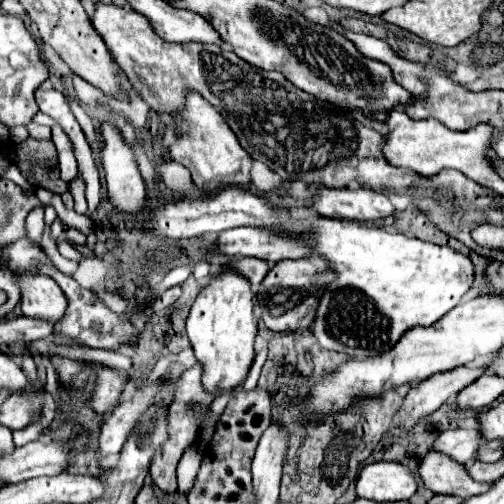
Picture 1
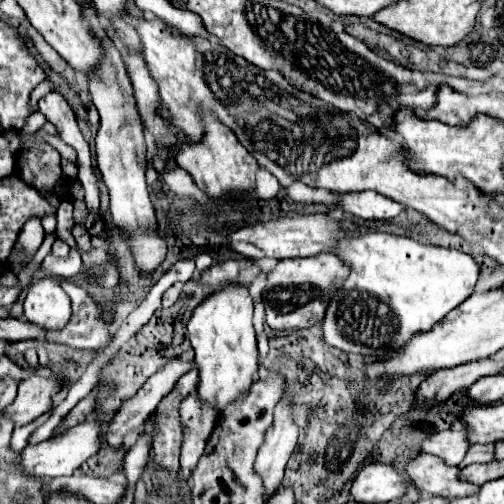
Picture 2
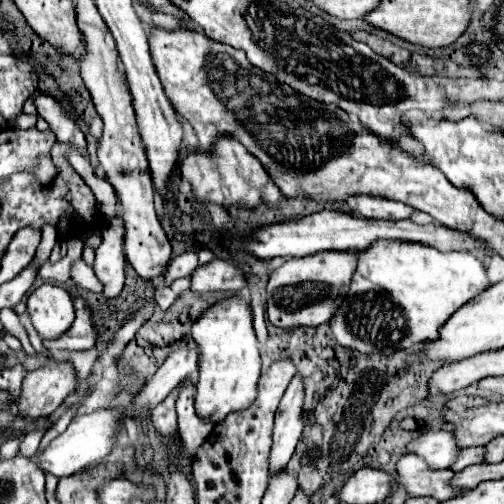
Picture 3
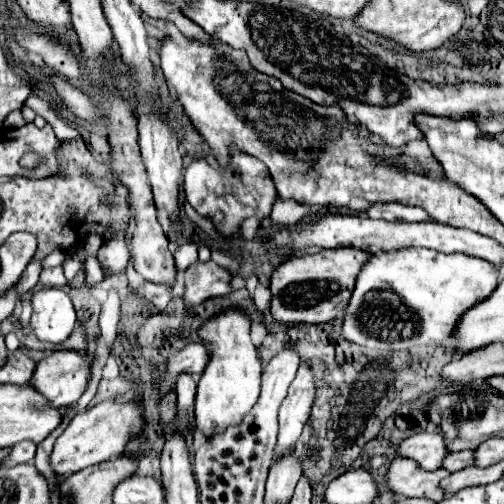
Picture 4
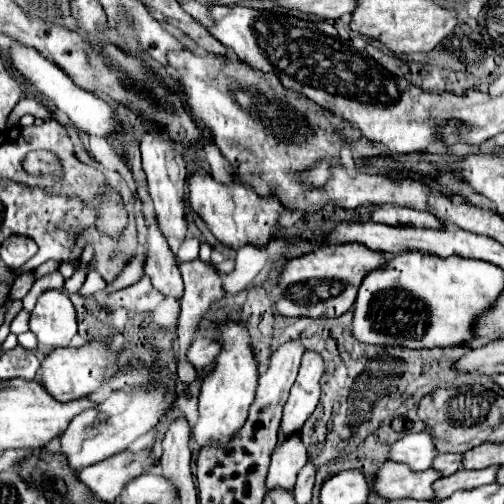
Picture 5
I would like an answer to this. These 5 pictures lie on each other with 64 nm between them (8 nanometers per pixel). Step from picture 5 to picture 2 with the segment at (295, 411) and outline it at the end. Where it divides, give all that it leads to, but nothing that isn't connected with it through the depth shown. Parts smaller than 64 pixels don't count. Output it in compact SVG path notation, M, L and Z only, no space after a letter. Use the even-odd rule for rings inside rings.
M282 400L274 410L274 422L266 430L264 442L254 462L254 470L262 478L262 484L266 490L264 500L274 496L276 490L280 488L286 462L292 456L292 450L296 446L298 428L292 422L290 414L292 414L292 402Z

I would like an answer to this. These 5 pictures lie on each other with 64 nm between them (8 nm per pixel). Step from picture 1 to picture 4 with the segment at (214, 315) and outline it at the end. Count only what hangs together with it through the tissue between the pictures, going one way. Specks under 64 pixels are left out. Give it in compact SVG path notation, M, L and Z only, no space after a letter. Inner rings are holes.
M238 306L226 308L212 316L198 330L200 340L208 348L208 364L202 372L196 392L196 424L206 434L212 436L222 432L230 424L238 424L242 416L256 404L260 396L260 356L258 348L250 338L250 314Z

